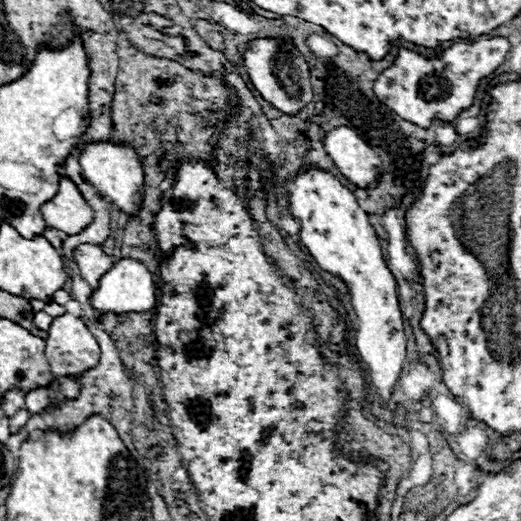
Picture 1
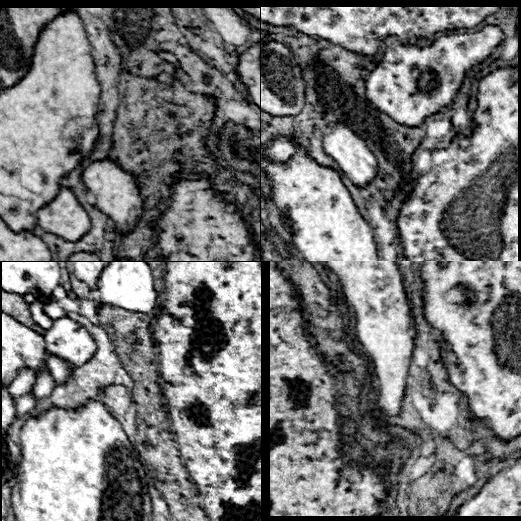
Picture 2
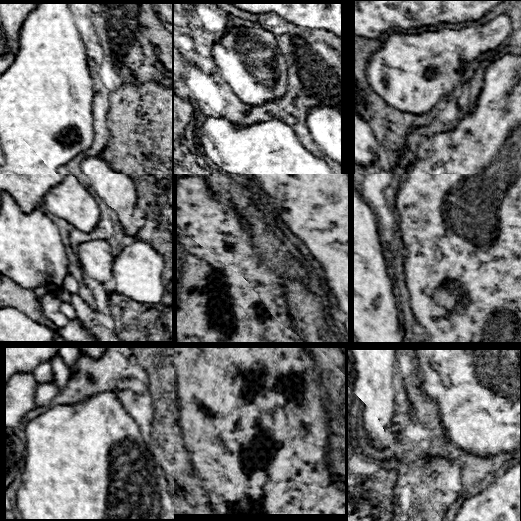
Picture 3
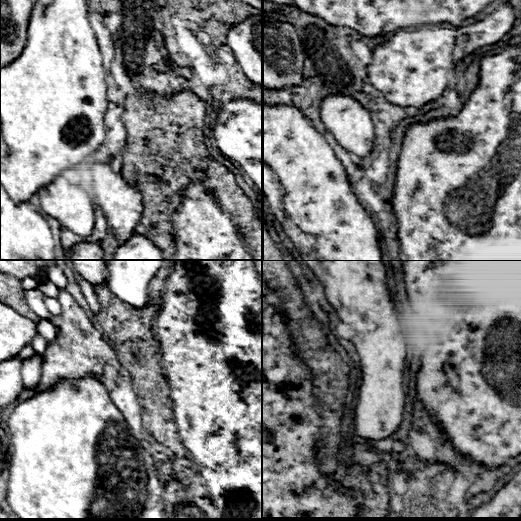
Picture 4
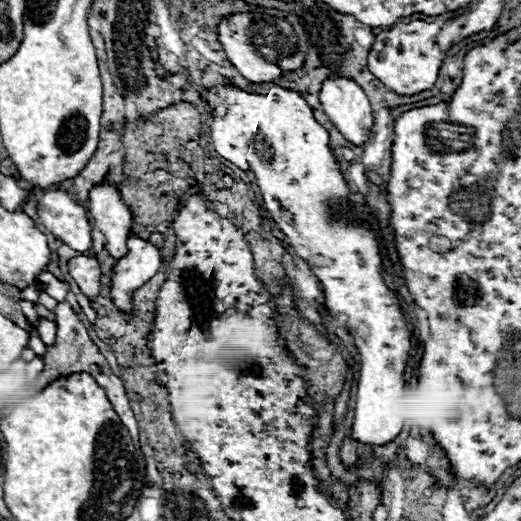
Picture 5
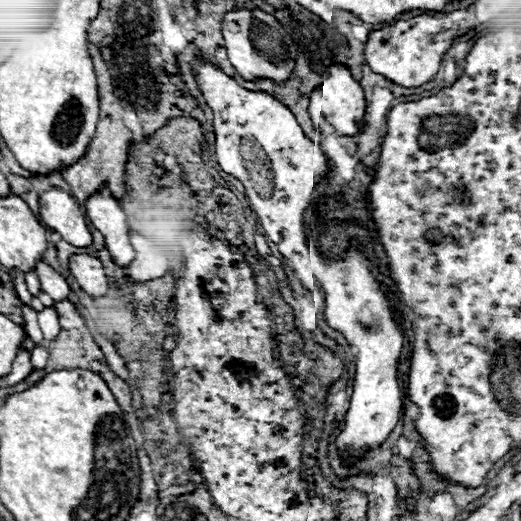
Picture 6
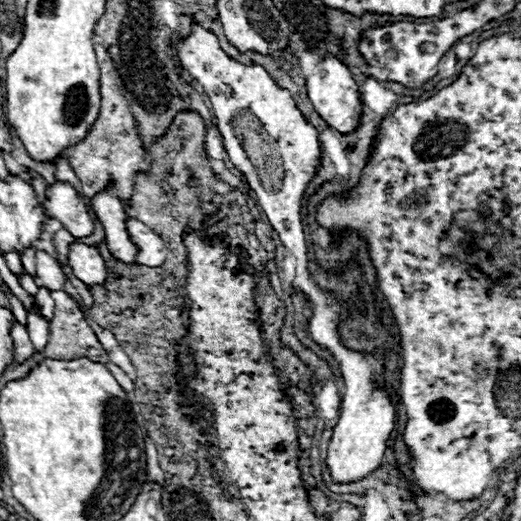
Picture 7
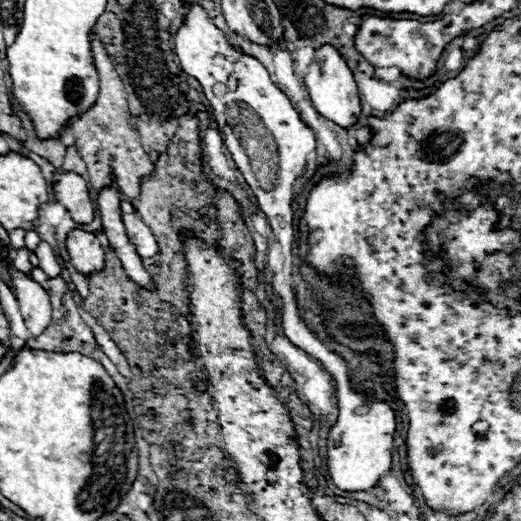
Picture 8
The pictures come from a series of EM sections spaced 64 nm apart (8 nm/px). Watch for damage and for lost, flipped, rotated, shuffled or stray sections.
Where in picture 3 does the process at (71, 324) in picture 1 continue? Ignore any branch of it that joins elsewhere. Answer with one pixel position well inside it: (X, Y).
(76, 335)

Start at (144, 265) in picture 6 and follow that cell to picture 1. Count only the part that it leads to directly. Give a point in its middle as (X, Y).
(128, 288)

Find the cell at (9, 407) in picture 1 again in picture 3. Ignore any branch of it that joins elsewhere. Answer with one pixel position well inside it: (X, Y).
(43, 374)

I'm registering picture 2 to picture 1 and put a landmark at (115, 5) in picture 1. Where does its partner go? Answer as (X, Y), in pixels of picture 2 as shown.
(118, 20)

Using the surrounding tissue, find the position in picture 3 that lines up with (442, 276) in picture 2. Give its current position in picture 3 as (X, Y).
(432, 276)

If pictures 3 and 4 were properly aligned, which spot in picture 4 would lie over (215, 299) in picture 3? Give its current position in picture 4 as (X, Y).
(204, 308)

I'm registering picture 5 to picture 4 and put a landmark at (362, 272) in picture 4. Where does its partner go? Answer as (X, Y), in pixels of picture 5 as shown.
(365, 266)

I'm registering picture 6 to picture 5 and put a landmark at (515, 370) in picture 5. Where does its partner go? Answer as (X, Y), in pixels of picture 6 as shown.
(507, 366)

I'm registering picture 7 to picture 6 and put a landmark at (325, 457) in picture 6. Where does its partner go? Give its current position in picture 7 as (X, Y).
(323, 463)

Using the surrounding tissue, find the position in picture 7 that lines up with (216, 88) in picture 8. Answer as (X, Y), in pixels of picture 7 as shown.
(213, 87)

